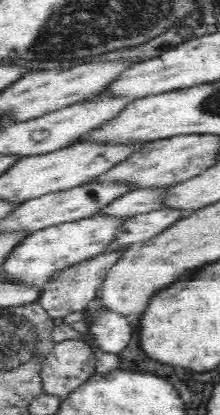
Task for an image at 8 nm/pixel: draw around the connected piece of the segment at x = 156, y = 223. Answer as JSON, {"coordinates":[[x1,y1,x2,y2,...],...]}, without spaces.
{"coordinates":[[163,207,137,213,123,226,123,232,119,239,112,244,112,248,143,244,193,211,195,210,187,210,183,207]]}

